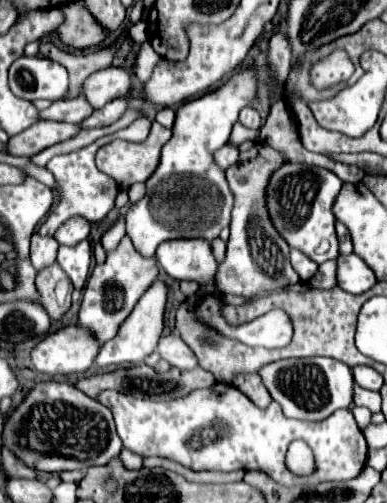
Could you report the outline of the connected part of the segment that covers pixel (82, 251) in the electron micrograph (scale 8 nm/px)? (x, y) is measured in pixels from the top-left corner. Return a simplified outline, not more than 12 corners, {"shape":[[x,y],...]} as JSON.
{"shape":[[91,244],[61,246],[59,266],[83,290],[91,268]]}

